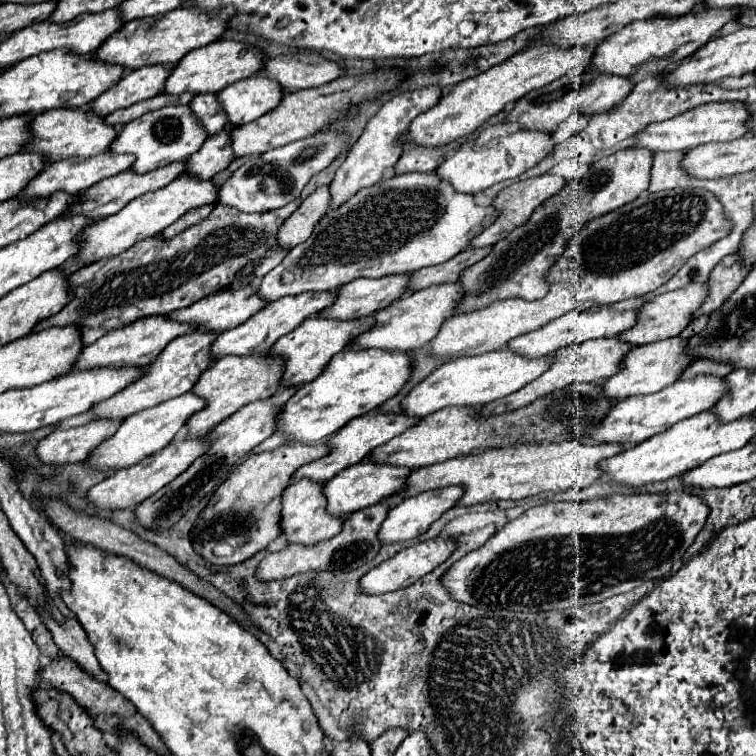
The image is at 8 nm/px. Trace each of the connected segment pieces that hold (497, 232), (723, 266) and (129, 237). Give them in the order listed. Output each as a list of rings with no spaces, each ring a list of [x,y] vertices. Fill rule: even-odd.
[[[540,175],[540,177],[532,177],[532,179],[526,179],[526,181],[512,183],[510,187],[502,189],[502,191],[494,197],[494,201],[492,201],[492,203],[496,205],[496,209],[500,209],[500,217],[496,217],[496,221],[494,221],[488,229],[484,229],[476,239],[472,239],[468,247],[472,247],[472,249],[490,247],[492,243],[500,241],[500,239],[506,237],[512,229],[516,229],[518,225],[526,223],[528,217],[532,215],[532,211],[534,211],[542,201],[546,201],[546,199],[550,199],[554,193],[558,193],[564,185],[566,185],[566,181],[564,181],[562,177],[558,177],[558,175]]]
[[[736,255],[724,257],[708,275],[708,295],[704,299],[704,305],[700,305],[700,309],[692,315],[692,319],[716,311],[722,305],[722,301],[740,285],[746,273],[748,269],[738,263]]]
[[[188,175],[176,177],[170,185],[162,187],[158,191],[146,193],[138,199],[132,199],[130,205],[126,205],[116,215],[110,215],[110,217],[104,217],[100,221],[86,225],[84,231],[76,239],[78,253],[74,257],[84,265],[90,265],[90,263],[96,263],[96,261],[108,259],[108,257],[118,257],[120,253],[130,249],[134,243],[138,243],[146,237],[158,235],[164,227],[172,225],[188,209],[208,205],[214,201],[216,201],[216,187],[210,181],[198,181],[198,179],[188,177]]]

